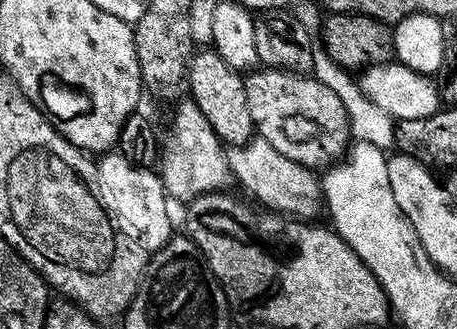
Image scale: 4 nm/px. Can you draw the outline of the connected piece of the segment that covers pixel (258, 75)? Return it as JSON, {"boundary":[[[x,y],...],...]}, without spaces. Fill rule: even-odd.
{"boundary":[[[272,69],[250,70],[244,81],[256,134],[269,141],[284,157],[310,169],[325,169],[348,152],[351,132],[347,109],[343,109],[343,103],[327,85],[315,77]]]}

